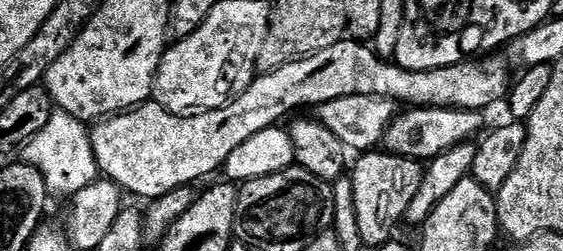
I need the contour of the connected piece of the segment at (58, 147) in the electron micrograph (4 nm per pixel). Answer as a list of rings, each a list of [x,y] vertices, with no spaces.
[[[57,109],[45,127],[22,146],[22,162],[35,166],[42,172],[48,192],[52,195],[72,197],[77,191],[98,180],[99,172],[96,157],[93,155],[91,136],[88,126],[75,116]]]

